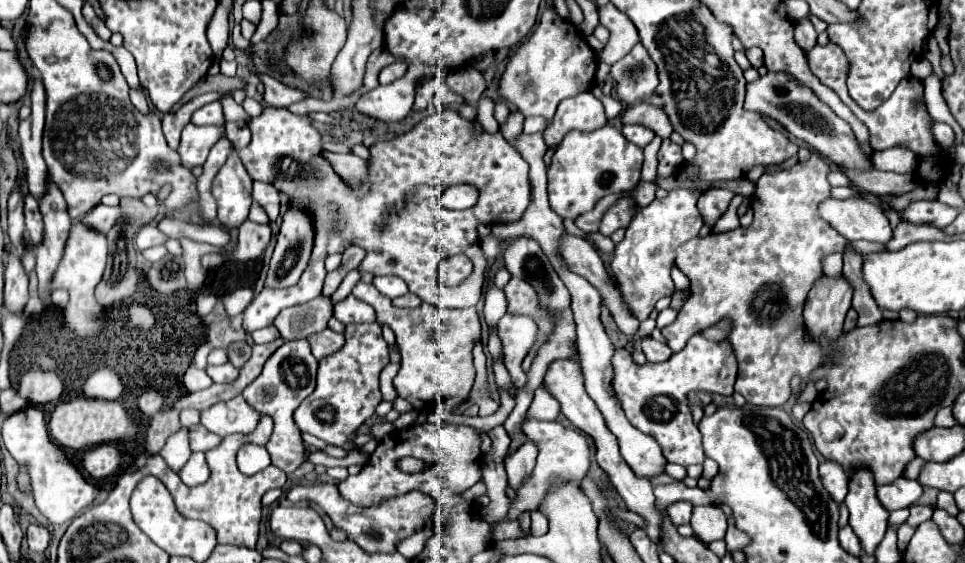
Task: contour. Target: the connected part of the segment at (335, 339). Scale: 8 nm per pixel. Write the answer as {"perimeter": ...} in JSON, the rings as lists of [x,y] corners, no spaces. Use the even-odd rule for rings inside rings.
{"perimeter":[[[326,328],[316,336],[310,336],[308,340],[312,344],[312,354],[316,356],[316,360],[322,360],[328,354],[334,354],[336,350],[340,350],[340,346],[344,346],[344,334],[336,334],[330,328]]]}

